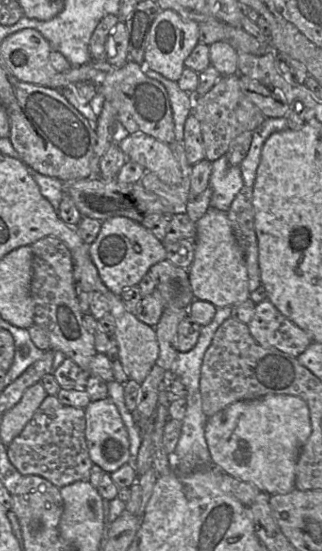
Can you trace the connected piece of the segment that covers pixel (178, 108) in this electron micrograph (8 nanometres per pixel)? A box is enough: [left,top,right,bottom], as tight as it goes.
[142,65,194,142]

